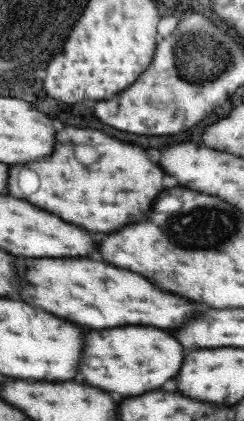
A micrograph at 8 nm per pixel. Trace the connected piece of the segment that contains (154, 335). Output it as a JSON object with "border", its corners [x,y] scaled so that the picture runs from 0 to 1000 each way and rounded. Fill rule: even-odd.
{"border":[[[508,774],[443,784],[369,784],[344,793],[336,860],[320,865],[320,893],[336,907],[418,922],[434,931],[484,931],[500,941],[566,941],[598,926],[631,926],[697,903],[746,860],[746,822],[689,793],[639,779]]]}

